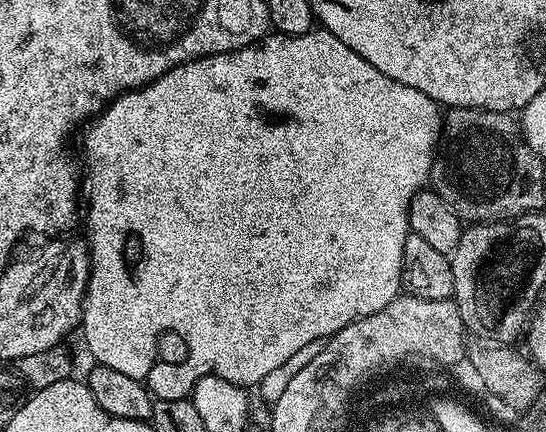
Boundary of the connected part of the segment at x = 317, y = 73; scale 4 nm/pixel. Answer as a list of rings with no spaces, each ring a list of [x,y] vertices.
[[[311,30],[299,36],[270,34],[261,42],[252,43],[247,48],[237,48],[234,52],[218,52],[214,56],[199,56],[186,61],[185,64],[177,64],[175,68],[168,70],[160,78],[151,80],[142,88],[127,90],[122,95],[114,97],[100,114],[89,121],[90,129],[86,132],[86,176],[84,172],[86,233],[84,236],[90,247],[90,273],[86,284],[80,328],[81,331],[86,331],[86,344],[90,347],[91,354],[95,356],[93,359],[104,366],[112,366],[112,370],[120,370],[120,374],[128,374],[128,378],[145,381],[158,355],[159,336],[164,332],[175,332],[184,338],[184,342],[194,347],[196,358],[200,362],[210,364],[215,376],[250,390],[253,384],[254,387],[261,385],[262,380],[268,378],[268,374],[272,374],[272,370],[284,366],[284,362],[288,362],[288,358],[292,358],[296,350],[304,350],[308,342],[325,341],[354,320],[362,320],[366,316],[384,310],[384,306],[388,306],[388,302],[392,302],[402,288],[402,251],[407,236],[411,235],[410,203],[415,192],[423,191],[430,179],[430,167],[436,159],[436,145],[440,140],[444,119],[443,113],[438,111],[440,111],[438,101],[428,98],[428,94],[412,86],[404,86],[404,82],[390,80],[388,74],[380,74],[380,70],[376,70],[376,66],[367,64],[364,58],[360,58],[360,54],[356,54],[356,50],[344,46],[340,38],[325,30]]]

